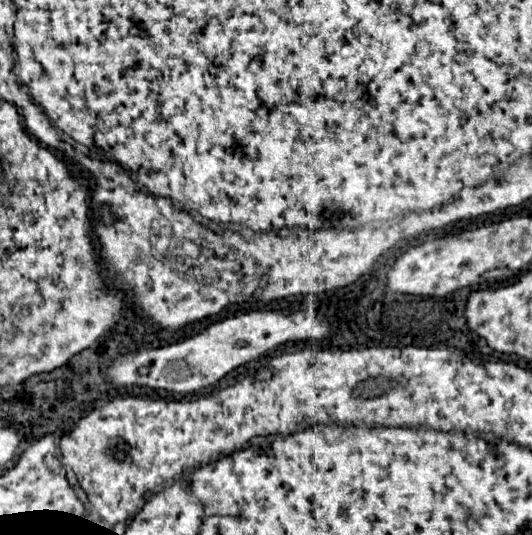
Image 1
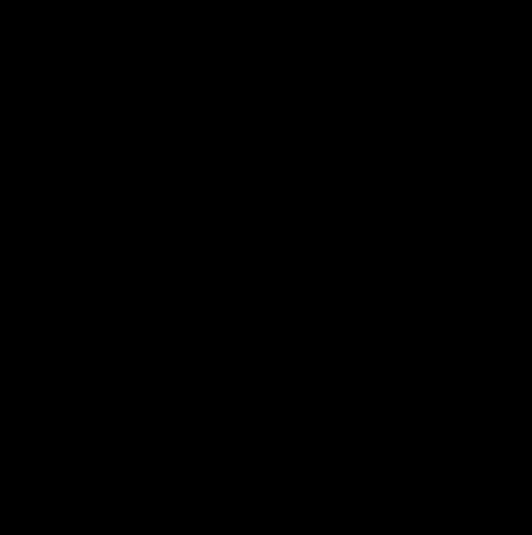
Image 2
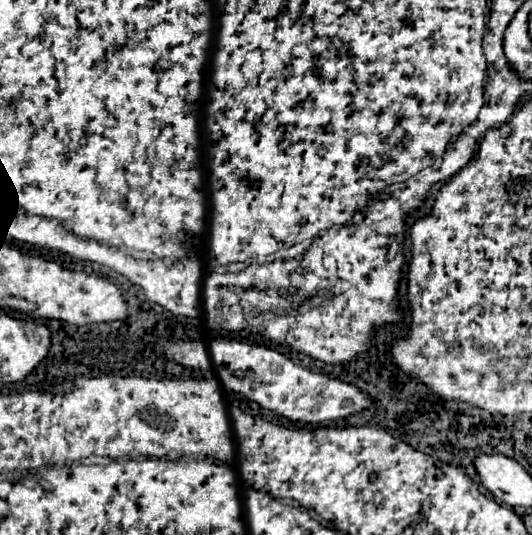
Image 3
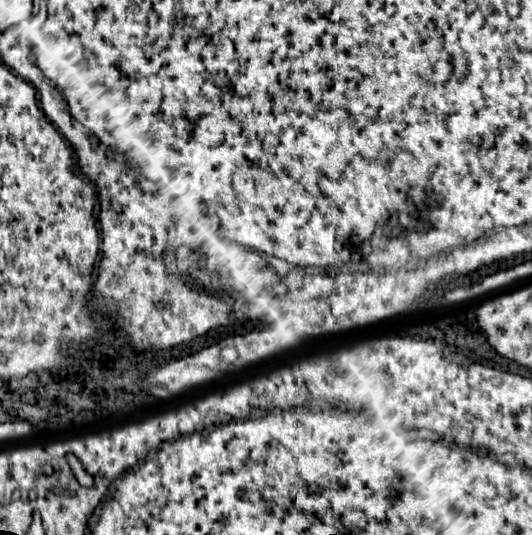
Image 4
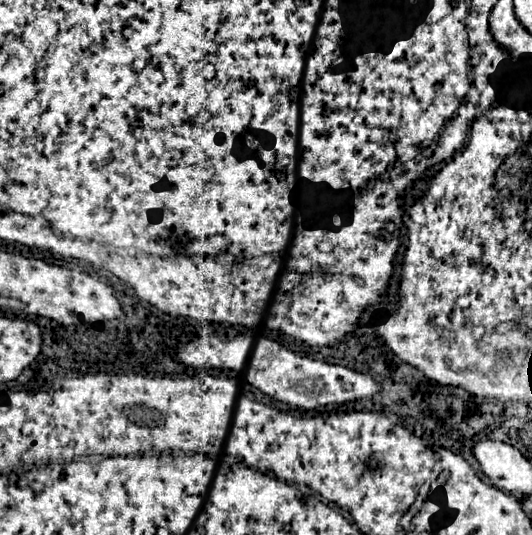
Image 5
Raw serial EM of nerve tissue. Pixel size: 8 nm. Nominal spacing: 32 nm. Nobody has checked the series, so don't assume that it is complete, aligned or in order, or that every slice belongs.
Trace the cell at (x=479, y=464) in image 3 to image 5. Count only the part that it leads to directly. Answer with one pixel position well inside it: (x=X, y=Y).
(x=507, y=468)

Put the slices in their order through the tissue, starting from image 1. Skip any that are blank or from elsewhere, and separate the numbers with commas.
1, 5, 3, 4

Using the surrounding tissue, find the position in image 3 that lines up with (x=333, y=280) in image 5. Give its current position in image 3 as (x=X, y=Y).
(x=337, y=294)

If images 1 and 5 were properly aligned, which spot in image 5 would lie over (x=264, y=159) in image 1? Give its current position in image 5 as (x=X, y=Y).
(x=246, y=184)

